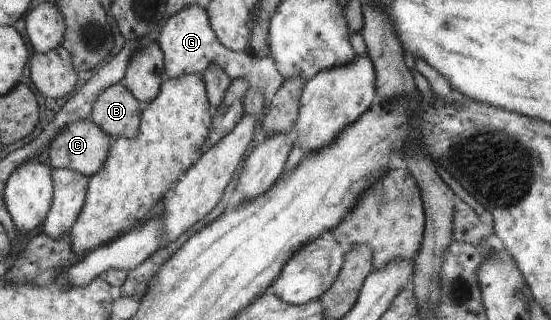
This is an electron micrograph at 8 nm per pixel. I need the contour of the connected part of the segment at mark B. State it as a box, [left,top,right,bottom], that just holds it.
[90,82,142,139]

